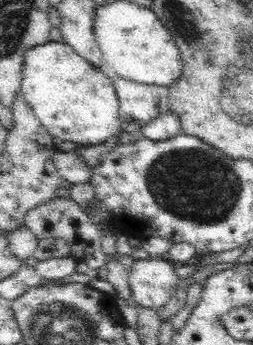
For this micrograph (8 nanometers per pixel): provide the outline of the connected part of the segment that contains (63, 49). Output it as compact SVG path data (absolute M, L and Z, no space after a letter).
M49 41L28 49L24 55L22 85L20 94L27 100L29 108L41 125L52 137L71 141L78 146L99 145L121 130L119 122L119 102L112 81L101 72L101 68L91 66L65 42Z

